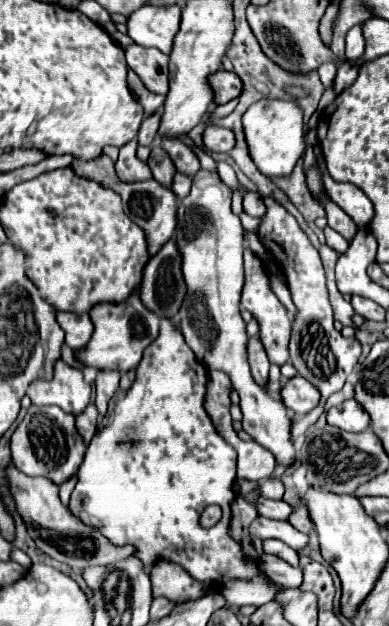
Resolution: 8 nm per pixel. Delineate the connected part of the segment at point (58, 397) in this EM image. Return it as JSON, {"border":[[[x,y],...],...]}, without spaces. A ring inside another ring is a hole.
{"border":[[[56,360],[52,378],[34,380],[26,394],[38,406],[54,404],[78,416],[90,400],[90,384],[84,380],[82,370],[68,366],[64,360]]]}

